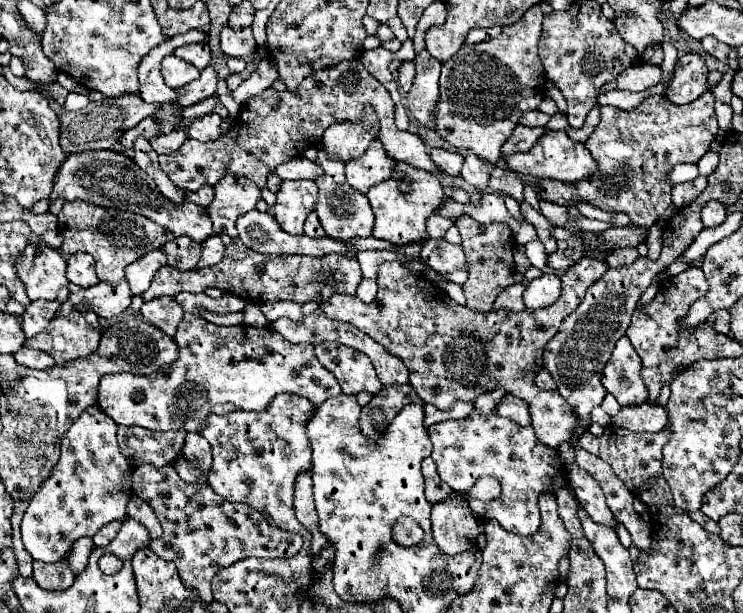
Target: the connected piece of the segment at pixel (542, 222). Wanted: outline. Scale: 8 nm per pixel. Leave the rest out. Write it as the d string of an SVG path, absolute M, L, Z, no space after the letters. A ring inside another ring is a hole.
M522 202L520 204L520 208L522 208L522 214L524 214L524 218L526 218L526 222L530 222L534 228L536 228L536 232L538 232L538 238L542 240L542 244L546 246L546 254L552 254L552 252L556 252L558 248L556 248L556 238L552 236L552 230L554 230L554 224L540 212L540 210L536 210L536 208L532 208L528 202Z

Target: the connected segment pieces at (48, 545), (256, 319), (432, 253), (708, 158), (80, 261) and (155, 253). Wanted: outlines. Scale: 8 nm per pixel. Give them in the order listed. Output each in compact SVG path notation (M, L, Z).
M98 404L86 408L62 438L62 454L22 518L22 542L34 560L58 562L82 536L94 536L112 520L126 518L132 471L116 442L116 422Z
M246 302L246 308L244 308L244 324L248 326L268 326L270 322L266 320L266 316L260 312L258 304L254 302Z
M444 238L428 240L424 242L420 256L428 262L430 268L434 268L446 280L456 282L456 284L466 282L468 270L466 270L466 258L460 244L450 244Z
M706 152L706 154L696 162L696 166L698 166L698 170L700 170L702 176L710 176L710 174L716 170L716 166L718 166L718 154Z
M78 252L78 254L68 256L66 278L72 284L78 284L82 288L94 286L98 282L98 276L96 276L96 270L94 270L94 258L86 252Z
M158 248L158 250L152 250L150 254L142 256L140 260L132 262L126 266L126 280L130 284L130 290L132 294L142 294L148 290L154 274L158 272L158 268L166 266L166 256L164 252Z

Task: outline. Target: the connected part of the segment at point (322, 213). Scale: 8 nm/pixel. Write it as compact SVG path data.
M322 150L318 152L318 160L316 160L324 174L316 180L318 186L318 204L316 204L316 214L320 218L320 224L324 228L324 232L332 238L340 238L340 240L352 240L352 238L366 238L372 234L372 226L374 226L374 214L370 210L368 198L356 190L352 190L346 180L344 180L344 162L340 160L332 160L328 154L324 154Z

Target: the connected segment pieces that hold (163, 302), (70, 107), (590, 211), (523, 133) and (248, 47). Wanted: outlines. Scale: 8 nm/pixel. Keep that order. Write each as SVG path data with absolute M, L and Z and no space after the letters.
M160 296L156 300L144 302L142 308L140 308L140 312L142 312L142 316L150 324L154 324L156 328L164 330L168 336L176 334L178 322L184 316L184 310L180 308L180 304L174 298L166 298L166 296Z
M70 92L68 98L66 98L66 104L64 104L64 109L67 111L76 111L85 108L89 103L89 98L87 95L80 95L76 92Z
M582 201L578 202L576 204L576 207L582 215L600 221L610 222L615 215L614 212L603 211L597 207L594 207Z
M518 124L512 132L512 136L506 140L506 144L502 146L502 154L520 154L530 150L536 140L544 134L544 128L526 128L522 124Z
M222 28L220 44L228 56L238 56L238 58L244 58L244 56L248 58L252 54L252 46L256 46L250 28L242 28L242 30Z

